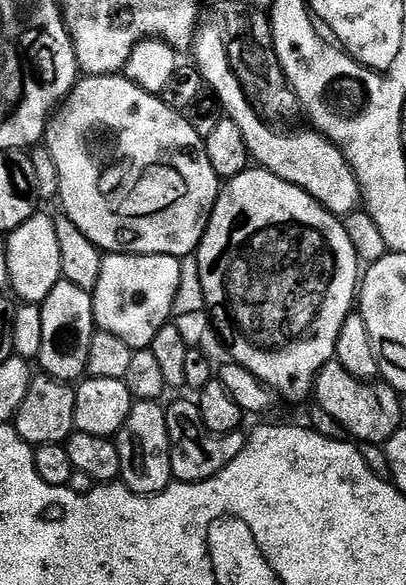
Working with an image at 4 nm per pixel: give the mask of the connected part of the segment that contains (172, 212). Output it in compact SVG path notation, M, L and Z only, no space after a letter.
M88 75L82 76L74 85L73 90L68 97L61 102L59 108L54 112L53 116L49 118L49 126L45 129L45 139L43 142L44 148L51 151L51 159L55 159L55 167L59 167L59 202L63 208L64 216L71 219L71 223L75 223L75 227L79 227L79 231L83 231L83 235L87 235L87 239L91 239L91 243L95 243L98 249L104 251L106 254L111 253L146 253L147 255L167 255L168 257L175 257L178 259L196 254L197 248L201 245L201 240L205 234L205 228L209 226L209 216L213 213L213 208L217 202L217 197L220 195L223 188L222 178L215 175L215 167L211 167L211 159L207 159L207 151L205 150L205 143L202 137L195 131L195 127L191 127L188 116L184 112L176 113L167 102L161 101L158 94L148 93L139 88L135 83L128 81L123 75L110 75L108 77L90 77Z

